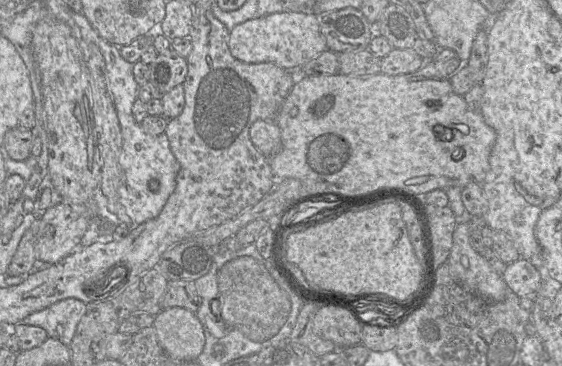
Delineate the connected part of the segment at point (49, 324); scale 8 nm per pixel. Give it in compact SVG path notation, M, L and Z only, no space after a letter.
M68 298L30 314L21 323L41 327L49 338L55 338L69 347L85 312L84 302Z

